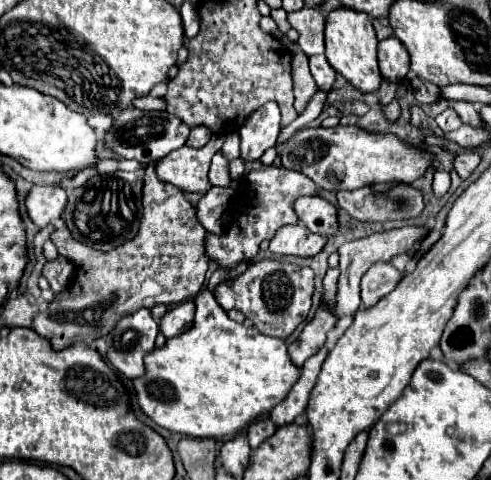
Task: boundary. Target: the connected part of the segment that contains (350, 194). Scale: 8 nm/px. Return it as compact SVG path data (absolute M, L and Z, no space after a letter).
M399 183L387 195L373 195L369 187L337 191L337 205L359 221L409 219L423 211L423 197L407 183Z

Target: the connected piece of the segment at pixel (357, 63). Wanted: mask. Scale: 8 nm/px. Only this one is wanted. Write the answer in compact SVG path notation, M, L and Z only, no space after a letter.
M349 7L335 9L325 19L325 57L331 67L341 73L359 91L375 91L381 85L377 67L377 37L367 13L353 11Z

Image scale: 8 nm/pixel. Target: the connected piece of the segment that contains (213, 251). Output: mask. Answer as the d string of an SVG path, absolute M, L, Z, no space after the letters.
M269 165L261 171L251 171L229 205L229 225L225 225L225 233L223 235L207 233L205 247L209 259L217 261L217 265L221 267L235 267L239 261L251 263L259 251L261 241L271 239L275 231L281 229L283 225L297 223L295 211L291 209L293 201L301 195L315 193L317 185L309 177L303 177L303 173L289 171L279 165Z

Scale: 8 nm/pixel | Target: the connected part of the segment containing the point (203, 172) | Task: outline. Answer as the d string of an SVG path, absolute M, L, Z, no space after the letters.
M213 134L210 141L201 149L179 147L171 151L167 157L159 159L155 169L157 177L163 183L171 183L181 191L199 191L207 193L211 189L208 171L211 159L225 142L224 135Z

